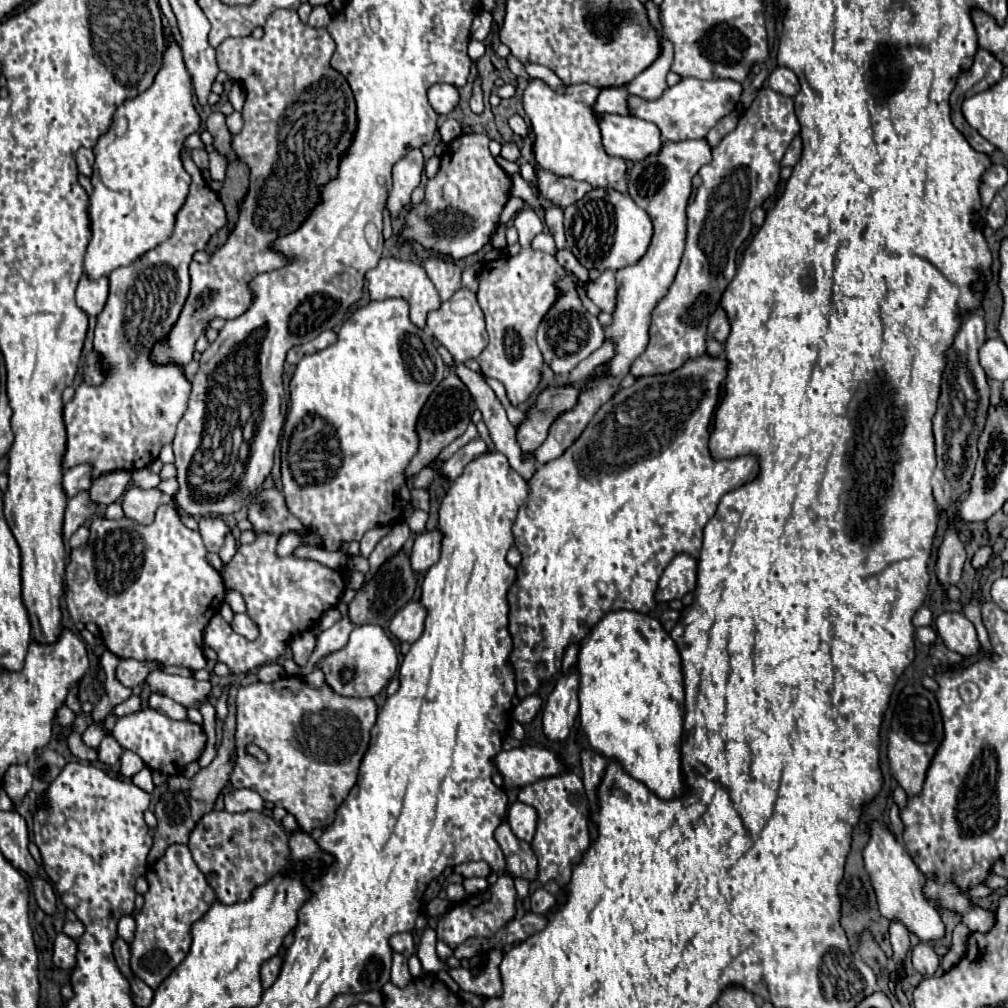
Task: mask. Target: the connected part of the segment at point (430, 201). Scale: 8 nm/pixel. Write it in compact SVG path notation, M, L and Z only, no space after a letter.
M462 134L446 146L436 176L428 178L428 182L426 182L426 198L418 206L410 208L404 216L406 228L402 230L402 234L398 238L400 246L416 242L426 250L438 252L438 256L446 256L450 260L460 260L460 258L480 252L490 242L490 238L494 236L494 230L500 222L500 212L510 198L512 180L496 164L494 156L488 150L488 142L490 140L486 134Z

